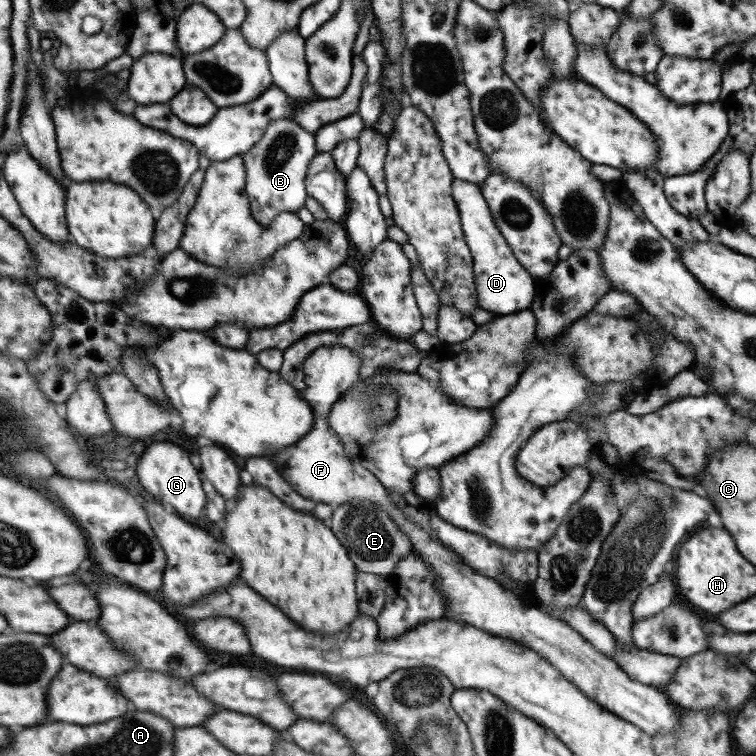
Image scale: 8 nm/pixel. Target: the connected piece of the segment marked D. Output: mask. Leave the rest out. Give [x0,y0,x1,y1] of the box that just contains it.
[450,177,535,315]

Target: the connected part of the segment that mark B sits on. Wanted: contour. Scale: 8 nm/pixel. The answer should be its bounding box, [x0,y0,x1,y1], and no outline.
[242,119,316,227]

